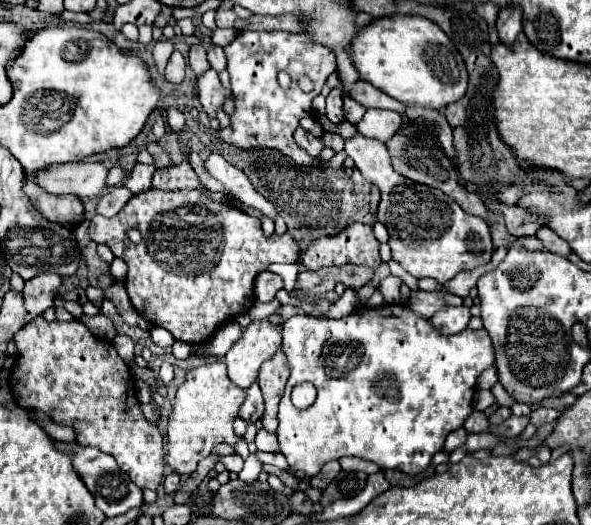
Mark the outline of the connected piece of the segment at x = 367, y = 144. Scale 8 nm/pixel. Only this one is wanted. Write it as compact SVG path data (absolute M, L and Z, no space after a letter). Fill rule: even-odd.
M357 134L355 138L345 140L345 152L355 160L355 166L363 178L381 190L377 220L389 232L393 260L399 262L409 274L415 278L435 278L437 282L445 284L455 274L473 270L475 266L487 264L491 260L493 244L487 222L463 212L455 200L437 188L407 180L395 172L385 144Z

